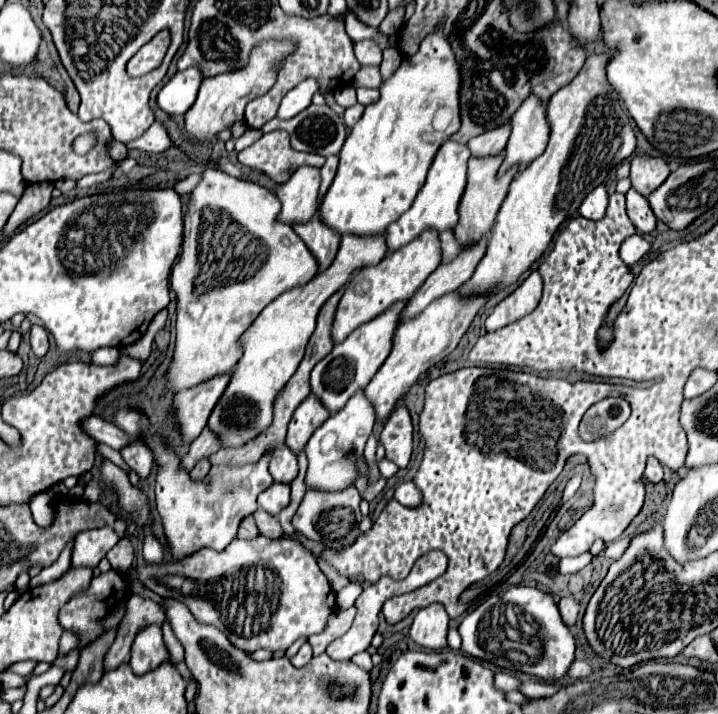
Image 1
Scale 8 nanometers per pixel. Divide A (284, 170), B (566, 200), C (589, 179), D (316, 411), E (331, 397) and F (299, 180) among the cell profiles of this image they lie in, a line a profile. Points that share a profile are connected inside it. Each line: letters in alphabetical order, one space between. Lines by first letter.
A
B C
D
E
F

